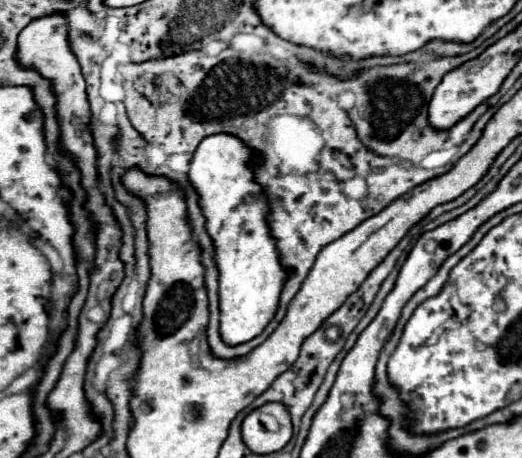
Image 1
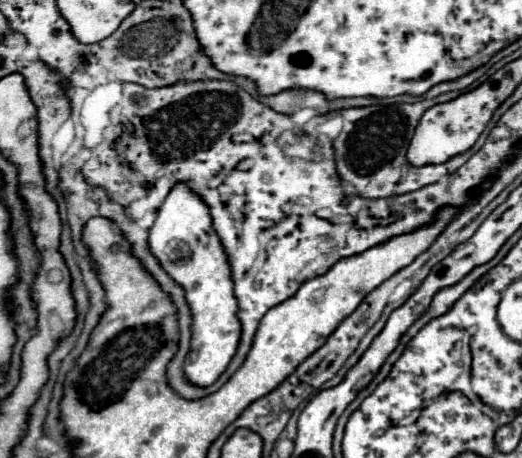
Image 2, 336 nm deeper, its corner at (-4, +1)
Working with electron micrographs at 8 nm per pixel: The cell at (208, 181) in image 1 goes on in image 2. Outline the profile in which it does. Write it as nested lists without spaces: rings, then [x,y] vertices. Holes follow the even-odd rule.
[[[180,184],[166,196],[158,210],[156,222],[150,228],[148,248],[158,258],[162,270],[186,294],[186,302],[192,314],[192,338],[182,370],[192,386],[206,388],[218,380],[218,376],[232,360],[232,354],[240,342],[240,322],[236,318],[236,298],[232,294],[234,288],[226,252],[218,234],[212,230],[208,206],[204,206],[202,198],[188,190],[188,186]]]

